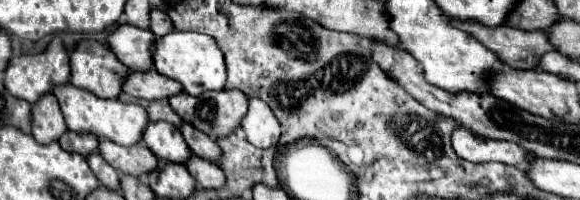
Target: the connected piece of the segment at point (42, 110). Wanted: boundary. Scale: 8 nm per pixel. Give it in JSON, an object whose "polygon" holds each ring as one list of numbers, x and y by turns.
{"polygon":[[49,93,43,95,35,105,33,105,33,137,37,143,53,143,57,141,63,131,67,131,61,107,57,99]]}

